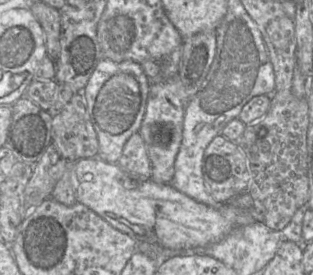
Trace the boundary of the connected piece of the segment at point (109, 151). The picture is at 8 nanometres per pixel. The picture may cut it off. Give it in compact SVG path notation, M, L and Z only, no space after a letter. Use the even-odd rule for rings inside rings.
M103 58L90 76L81 95L98 137L97 157L117 163L129 138L139 131L145 115L151 83L142 67L130 60L116 62Z

